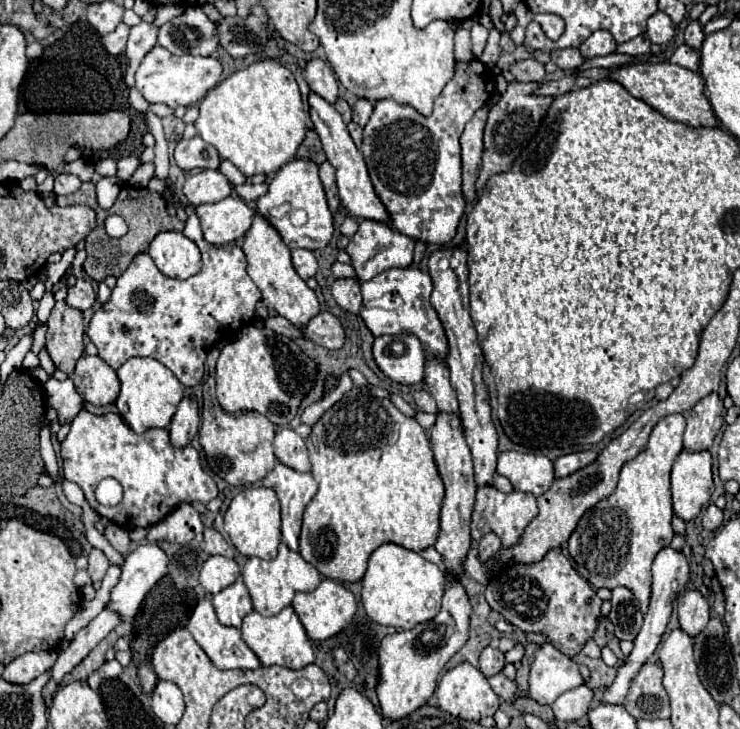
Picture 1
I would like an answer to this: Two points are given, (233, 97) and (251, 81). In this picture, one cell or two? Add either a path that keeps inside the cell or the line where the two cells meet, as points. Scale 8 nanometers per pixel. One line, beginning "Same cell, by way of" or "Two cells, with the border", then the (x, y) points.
Same cell, by way of (242, 88)

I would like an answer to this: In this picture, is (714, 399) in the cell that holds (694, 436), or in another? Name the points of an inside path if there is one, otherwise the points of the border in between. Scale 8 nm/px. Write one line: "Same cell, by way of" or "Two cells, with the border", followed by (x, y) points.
Same cell, by way of (703, 423)

